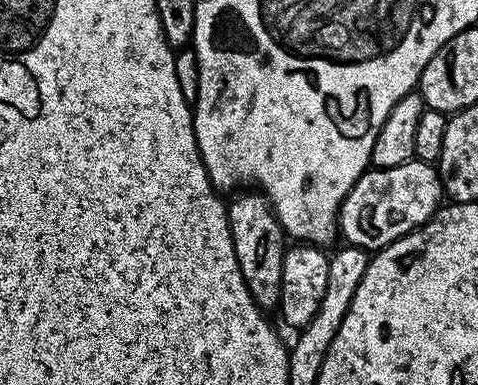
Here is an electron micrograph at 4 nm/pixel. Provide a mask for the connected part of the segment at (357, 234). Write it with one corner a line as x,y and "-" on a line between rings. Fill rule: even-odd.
430,162
397,164
397,168
368,168
353,184
339,209
339,234
344,243
378,252
401,236
424,226
444,201
443,181

